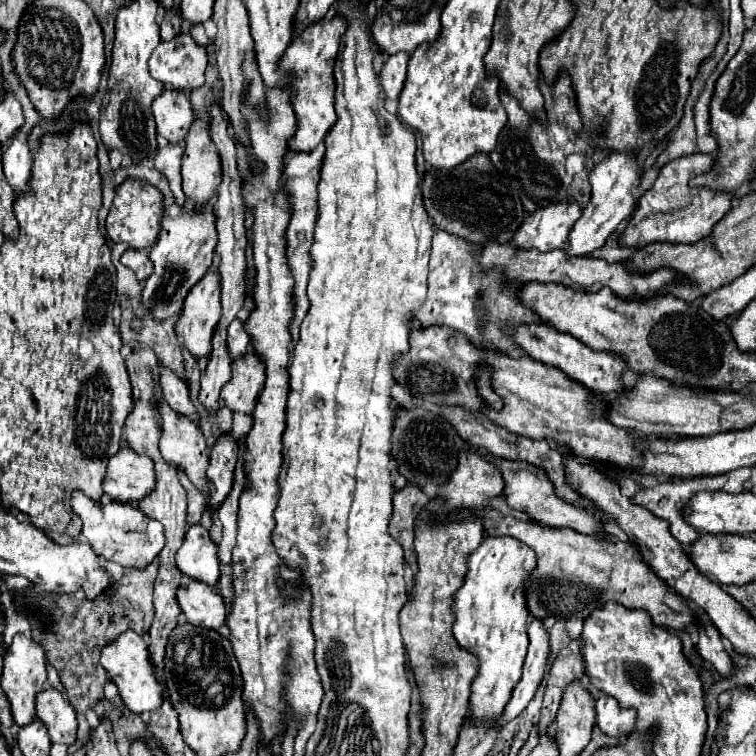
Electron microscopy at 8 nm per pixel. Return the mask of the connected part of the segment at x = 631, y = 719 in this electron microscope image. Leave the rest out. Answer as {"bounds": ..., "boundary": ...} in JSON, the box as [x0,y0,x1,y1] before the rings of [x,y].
{"bounds":[596,694,636,736],"boundary":[[[608,694],[596,700],[596,724],[606,736],[630,736],[636,724],[636,710],[620,708]]]}

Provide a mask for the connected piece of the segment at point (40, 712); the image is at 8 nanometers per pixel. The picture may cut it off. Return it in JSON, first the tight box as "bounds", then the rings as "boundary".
{"bounds":[36,688,76,744],"boundary":[[[54,688],[42,690],[36,698],[36,716],[48,728],[50,740],[54,744],[74,744],[76,740],[76,712]]]}

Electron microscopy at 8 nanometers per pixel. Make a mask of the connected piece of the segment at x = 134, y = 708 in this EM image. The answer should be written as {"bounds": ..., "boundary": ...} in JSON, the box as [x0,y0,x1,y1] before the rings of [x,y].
{"bounds":[100,632,164,714],"boundary":[[[124,632],[122,636],[118,636],[114,642],[110,642],[102,650],[100,662],[106,668],[110,680],[118,686],[120,696],[130,712],[134,712],[134,714],[154,712],[154,710],[158,710],[158,706],[162,706],[164,686],[158,682],[158,678],[154,674],[154,664],[150,662],[148,646],[142,636],[138,636],[136,632]]]}

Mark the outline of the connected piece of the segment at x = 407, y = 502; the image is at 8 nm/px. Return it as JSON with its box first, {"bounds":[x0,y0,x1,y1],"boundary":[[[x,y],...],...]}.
{"bounds":[390,486,428,570],"boundary":[[[406,486],[394,494],[394,516],[390,520],[390,534],[404,546],[404,558],[412,570],[416,570],[414,554],[414,522],[418,514],[428,506],[428,498],[420,488]]]}

